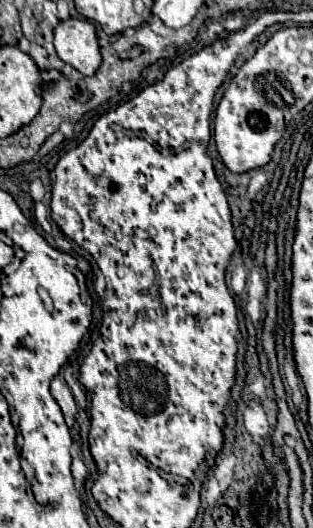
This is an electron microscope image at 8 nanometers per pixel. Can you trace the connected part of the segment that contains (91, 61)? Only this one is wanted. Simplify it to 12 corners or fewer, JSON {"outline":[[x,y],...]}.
{"outline":[[69,18],[55,28],[57,56],[93,76],[101,66],[95,26]]}

